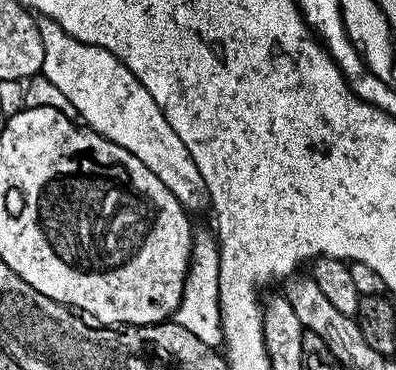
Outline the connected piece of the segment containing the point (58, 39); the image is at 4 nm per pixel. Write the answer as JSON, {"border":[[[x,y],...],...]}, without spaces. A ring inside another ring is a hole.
{"border":[[[50,21],[40,22],[39,31],[43,35],[42,78],[47,78],[71,102],[70,110],[92,131],[121,145],[121,149],[129,149],[137,161],[153,169],[153,173],[165,181],[165,189],[169,189],[188,212],[206,208],[207,186],[197,165],[193,165],[193,157],[189,157],[189,149],[185,149],[181,137],[173,133],[169,121],[165,121],[165,113],[161,113],[157,101],[149,97],[145,85],[141,85],[115,52],[77,41]]]}

